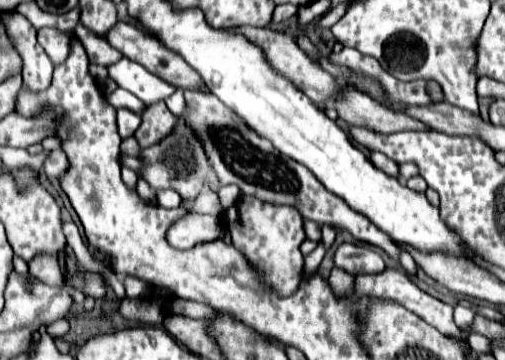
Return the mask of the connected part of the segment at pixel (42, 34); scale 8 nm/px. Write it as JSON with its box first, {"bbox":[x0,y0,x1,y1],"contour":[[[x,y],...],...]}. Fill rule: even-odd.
{"bbox":[37,28,75,64],"contour":[[[41,28],[37,32],[37,40],[45,48],[53,64],[59,64],[65,60],[65,54],[69,54],[69,42],[73,36],[75,36],[73,32],[59,32],[55,28]]]}

